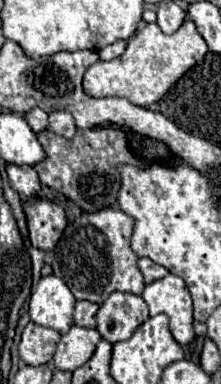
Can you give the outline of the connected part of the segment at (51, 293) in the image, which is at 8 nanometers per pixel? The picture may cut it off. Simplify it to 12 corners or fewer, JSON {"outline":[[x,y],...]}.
{"outline":[[55,275],[29,299],[31,321],[61,335],[73,325],[75,297]]}

